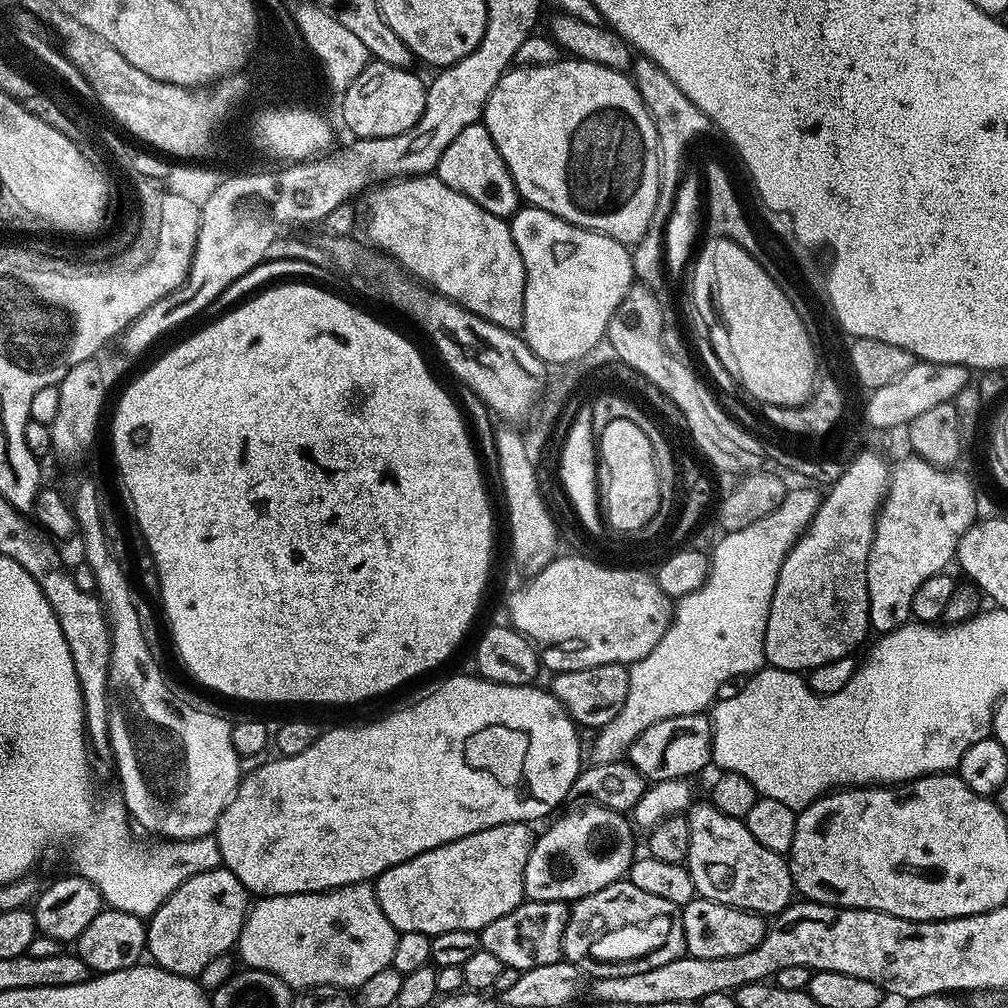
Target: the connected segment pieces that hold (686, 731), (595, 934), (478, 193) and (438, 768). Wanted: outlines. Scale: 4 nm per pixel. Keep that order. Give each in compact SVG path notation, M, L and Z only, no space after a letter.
M707 715L675 716L647 728L630 747L626 760L648 782L684 780L709 767L712 758L712 721Z
M627 878L615 880L610 886L583 896L571 905L564 922L563 959L574 965L579 965L580 960L592 962L592 948L600 940L630 928L644 930L660 918L678 918L678 922L684 922L681 909L674 902L666 902L654 894L646 894L646 890L638 890L638 886L631 884Z
M482 122L466 126L446 146L436 164L435 175L439 176L446 186L466 194L466 198L478 202L478 206L482 206L482 210L495 216L511 217L517 211L522 200L498 146L494 146L494 138L490 138L488 128Z
M453 674L449 680L440 684L437 692L421 698L409 708L400 708L373 724L356 724L353 728L332 728L329 732L321 731L310 750L302 754L280 756L241 779L236 795L228 808L220 816L215 826L216 844L220 848L223 867L229 868L244 883L249 893L257 897L289 896L303 892L330 892L347 884L363 884L375 881L388 868L398 866L426 850L434 850L443 844L466 838L478 830L486 830L499 824L523 824L540 820L543 816L551 817L556 807L569 799L572 783L582 771L580 764L580 736L578 725L552 695L551 691L536 688L532 684L496 684L479 675L462 676Z

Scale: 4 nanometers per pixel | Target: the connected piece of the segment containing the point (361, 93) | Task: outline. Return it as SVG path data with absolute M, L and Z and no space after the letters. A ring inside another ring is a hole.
M372 60L350 82L350 86L342 93L344 105L340 112L344 115L344 124L353 132L353 137L365 140L377 140L378 138L390 138L403 132L409 132L418 122L420 115L424 113L426 107L426 84L408 68L395 68L389 64L384 64L381 60Z

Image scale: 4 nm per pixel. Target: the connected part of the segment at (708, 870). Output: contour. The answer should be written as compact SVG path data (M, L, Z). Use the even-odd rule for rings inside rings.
M711 802L693 803L686 819L689 824L686 867L703 899L765 918L775 917L793 903L794 885L789 861L779 852L766 850L766 846L750 834L743 819L720 812Z

